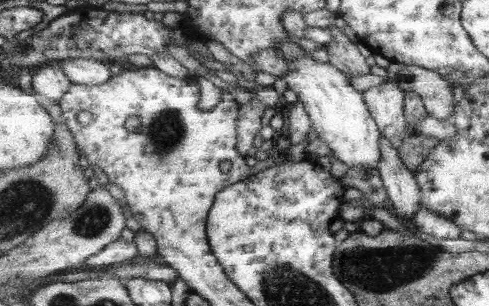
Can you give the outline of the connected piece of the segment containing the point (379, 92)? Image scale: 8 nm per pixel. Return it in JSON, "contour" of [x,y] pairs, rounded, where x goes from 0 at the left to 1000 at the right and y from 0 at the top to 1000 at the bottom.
{"contour":[[[789,248],[779,275],[755,284],[742,304],[777,428],[804,477],[816,484],[834,448],[832,379],[826,359],[830,301]]]}

